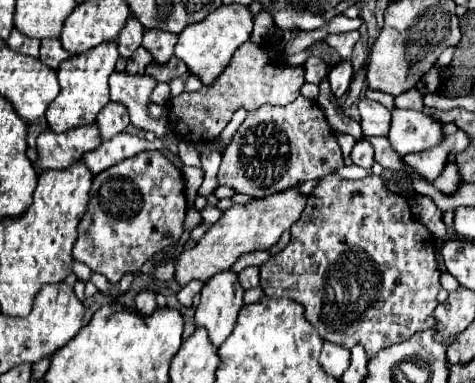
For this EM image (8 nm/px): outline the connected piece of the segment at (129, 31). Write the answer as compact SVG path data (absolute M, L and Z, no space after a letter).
M128 19L128 23L124 25L124 31L120 33L120 39L118 39L118 51L120 51L120 57L124 59L130 59L134 55L134 51L140 47L142 43L142 35L144 35L144 29L140 27L140 23L136 23L136 19Z

